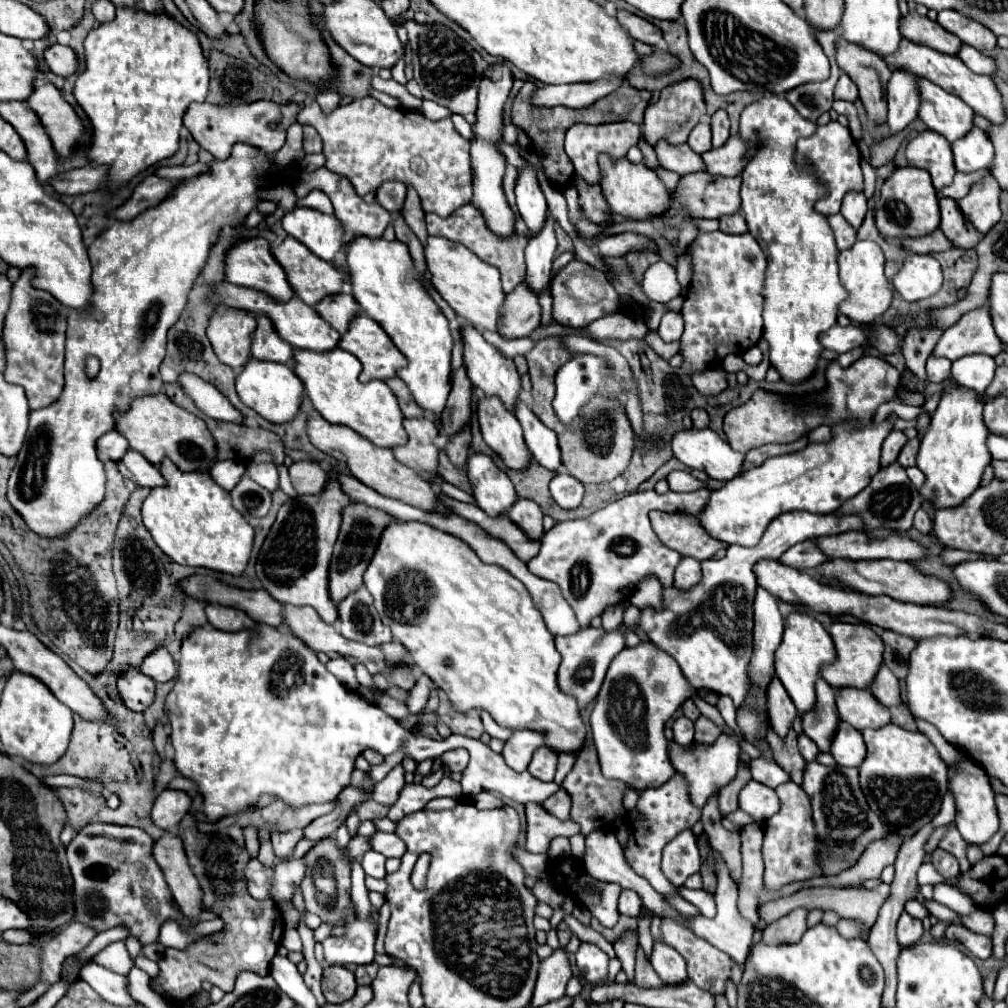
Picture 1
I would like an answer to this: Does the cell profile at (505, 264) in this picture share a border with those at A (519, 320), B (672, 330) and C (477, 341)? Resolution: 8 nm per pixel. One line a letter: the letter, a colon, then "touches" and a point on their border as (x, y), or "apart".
A: touches (515, 286)
B: apart
C: apart

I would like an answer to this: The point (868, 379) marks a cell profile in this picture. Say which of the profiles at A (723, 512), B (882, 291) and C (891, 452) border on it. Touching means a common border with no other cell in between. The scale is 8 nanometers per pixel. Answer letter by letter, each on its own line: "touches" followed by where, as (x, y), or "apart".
A: touches (853, 421)
B: apart
C: apart

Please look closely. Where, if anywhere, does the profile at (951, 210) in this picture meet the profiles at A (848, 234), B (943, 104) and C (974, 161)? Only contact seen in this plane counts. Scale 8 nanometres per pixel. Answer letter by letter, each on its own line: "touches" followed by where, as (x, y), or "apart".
A: apart
B: apart
C: apart

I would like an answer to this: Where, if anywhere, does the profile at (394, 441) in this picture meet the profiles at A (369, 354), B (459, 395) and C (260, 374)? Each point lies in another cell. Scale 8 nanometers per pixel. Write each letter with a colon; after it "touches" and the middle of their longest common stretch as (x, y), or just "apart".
A: touches (361, 366)
B: apart
C: touches (300, 380)

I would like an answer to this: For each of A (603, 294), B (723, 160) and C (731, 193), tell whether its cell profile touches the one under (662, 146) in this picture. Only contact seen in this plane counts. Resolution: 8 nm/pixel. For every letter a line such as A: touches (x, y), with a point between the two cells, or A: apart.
A: apart
B: touches (702, 162)
C: touches (691, 172)

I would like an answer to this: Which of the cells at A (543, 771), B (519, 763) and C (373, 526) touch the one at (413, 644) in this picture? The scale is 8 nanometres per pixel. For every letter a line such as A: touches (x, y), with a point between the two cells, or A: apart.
A: touches (552, 748)
B: touches (535, 730)
C: touches (374, 549)

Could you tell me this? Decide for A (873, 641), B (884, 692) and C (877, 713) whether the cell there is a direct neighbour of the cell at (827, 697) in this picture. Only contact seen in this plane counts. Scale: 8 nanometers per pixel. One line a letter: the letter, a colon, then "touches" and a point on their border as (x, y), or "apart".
A: touches (828, 683)
B: apart
C: touches (836, 705)

